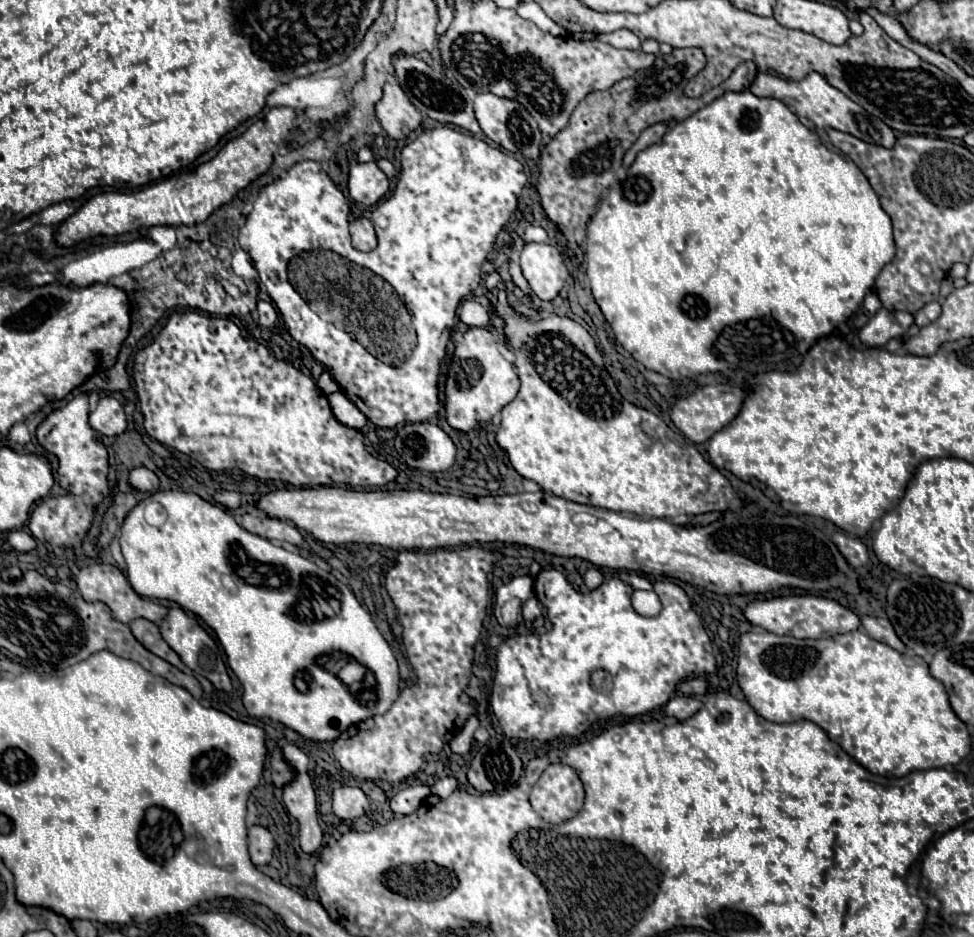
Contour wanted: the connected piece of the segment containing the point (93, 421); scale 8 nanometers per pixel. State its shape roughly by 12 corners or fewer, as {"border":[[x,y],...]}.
{"border":[[99,399],[89,425],[107,437],[127,429],[123,405]]}

